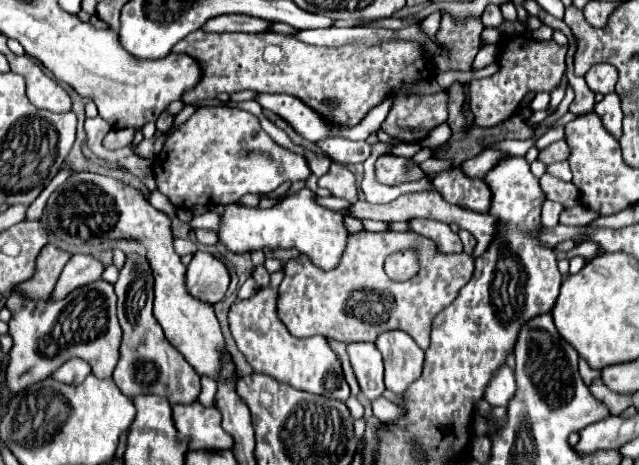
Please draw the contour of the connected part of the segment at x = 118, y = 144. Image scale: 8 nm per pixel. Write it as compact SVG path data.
M126 128L126 130L110 130L106 136L104 136L104 148L108 150L118 150L118 148L124 148L132 142L134 138L134 128Z

